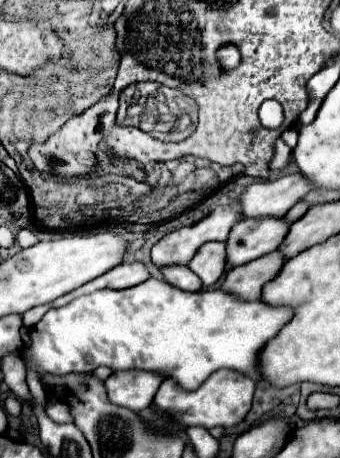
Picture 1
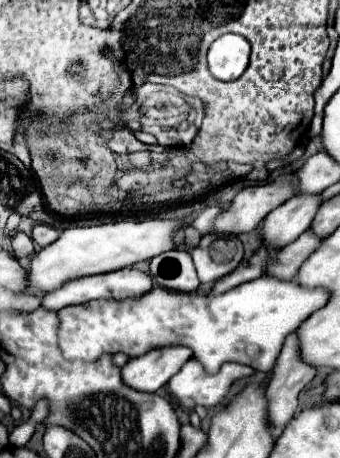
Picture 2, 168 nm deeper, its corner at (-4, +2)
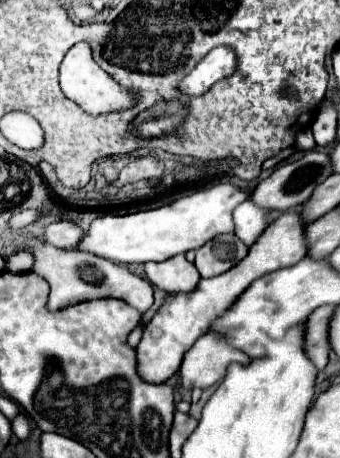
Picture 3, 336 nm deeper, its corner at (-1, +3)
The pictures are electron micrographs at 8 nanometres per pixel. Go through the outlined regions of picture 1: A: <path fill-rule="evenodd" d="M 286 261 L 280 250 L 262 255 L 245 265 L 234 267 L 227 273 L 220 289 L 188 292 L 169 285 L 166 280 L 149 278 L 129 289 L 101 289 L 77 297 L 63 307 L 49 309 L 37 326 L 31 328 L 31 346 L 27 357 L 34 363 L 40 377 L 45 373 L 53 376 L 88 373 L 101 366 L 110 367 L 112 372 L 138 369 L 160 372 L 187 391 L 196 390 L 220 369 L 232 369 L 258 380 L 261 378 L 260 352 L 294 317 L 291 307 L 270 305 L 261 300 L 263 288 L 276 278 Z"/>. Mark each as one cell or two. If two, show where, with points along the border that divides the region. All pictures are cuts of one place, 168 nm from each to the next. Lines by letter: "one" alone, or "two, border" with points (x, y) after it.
A: two, border (221, 289), (242, 299), (260, 300)

